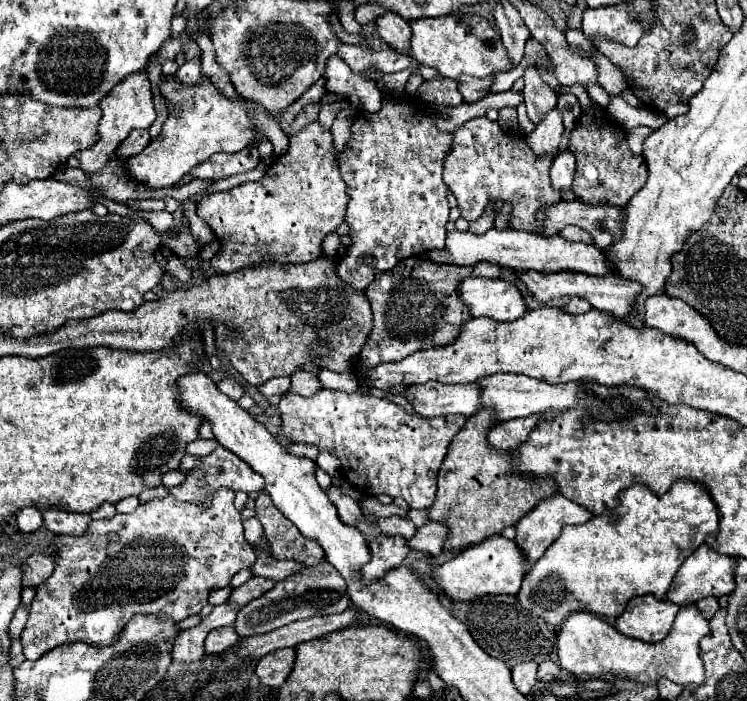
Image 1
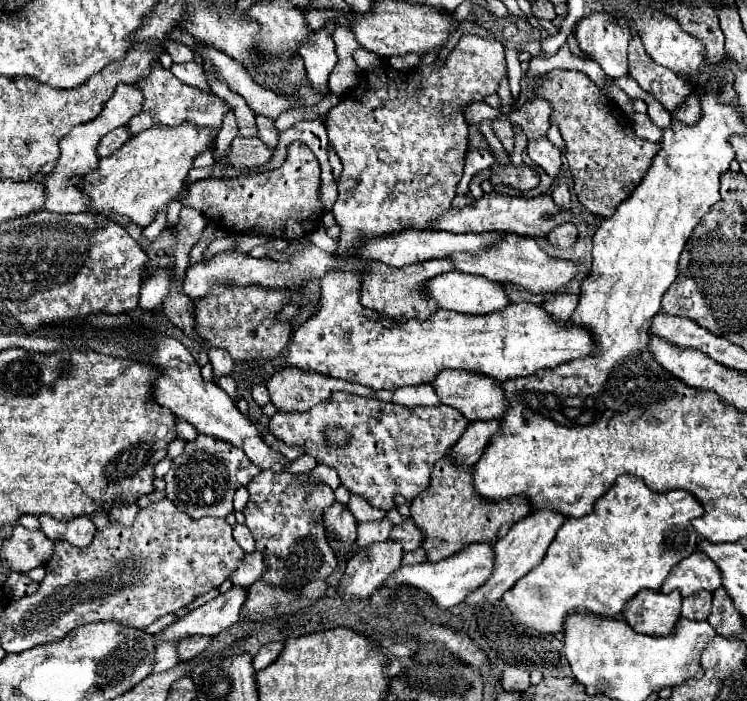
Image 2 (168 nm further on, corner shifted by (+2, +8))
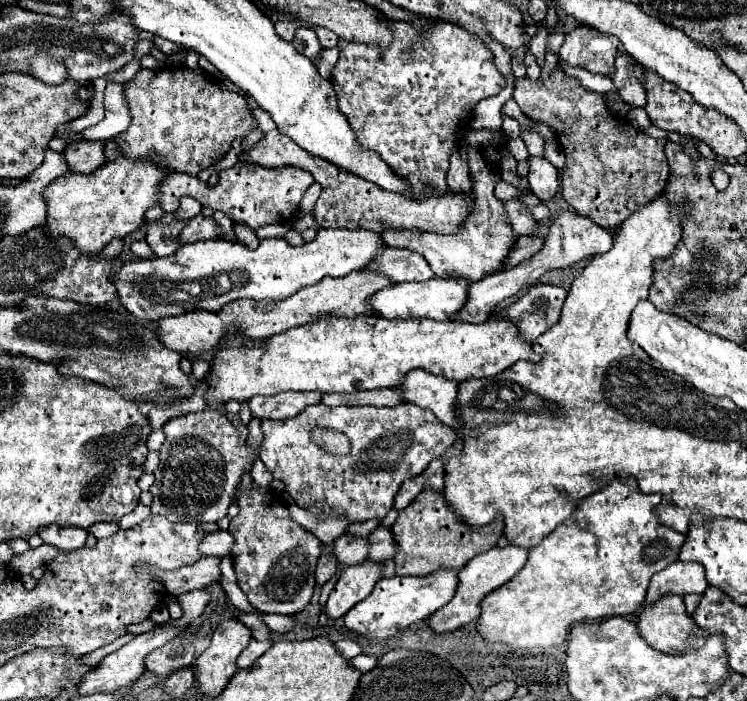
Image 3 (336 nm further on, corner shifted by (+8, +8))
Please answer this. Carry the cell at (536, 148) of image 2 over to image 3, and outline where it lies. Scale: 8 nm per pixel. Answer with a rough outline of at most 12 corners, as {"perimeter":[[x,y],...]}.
{"perimeter":[[528,158],[528,186],[540,200],[554,198],[558,170]]}

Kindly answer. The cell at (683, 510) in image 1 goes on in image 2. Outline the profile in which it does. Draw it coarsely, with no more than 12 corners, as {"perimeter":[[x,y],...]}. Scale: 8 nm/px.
{"perimeter":[[618,476],[502,600],[556,634],[698,546],[694,494]]}

